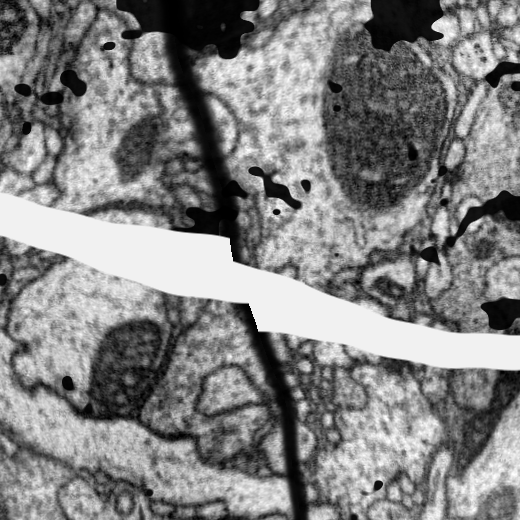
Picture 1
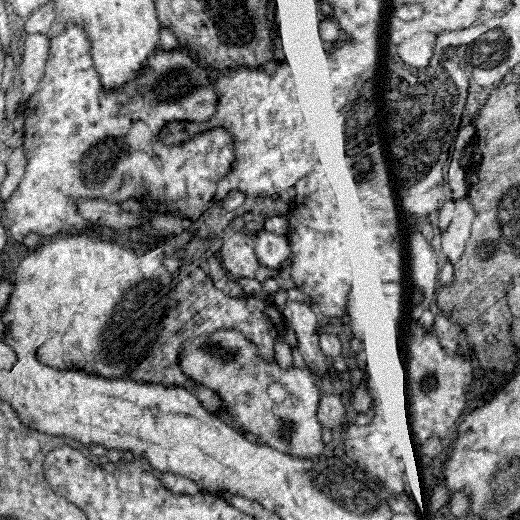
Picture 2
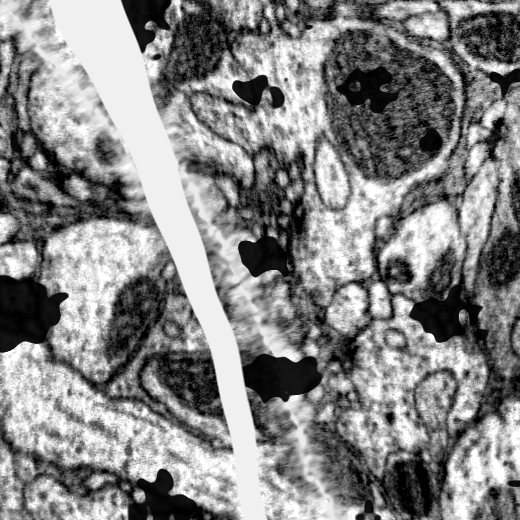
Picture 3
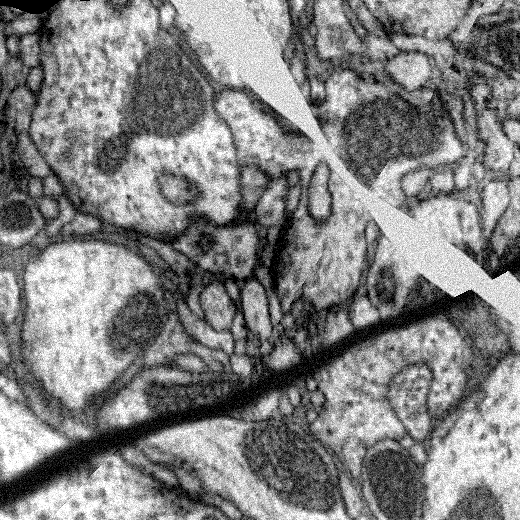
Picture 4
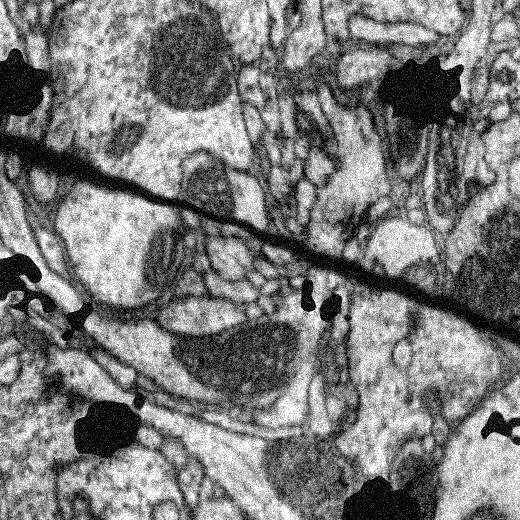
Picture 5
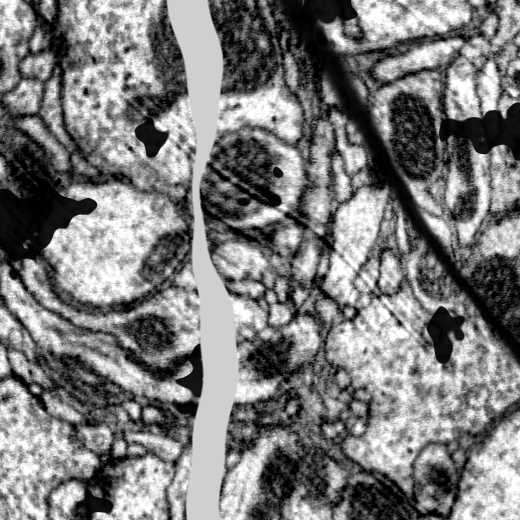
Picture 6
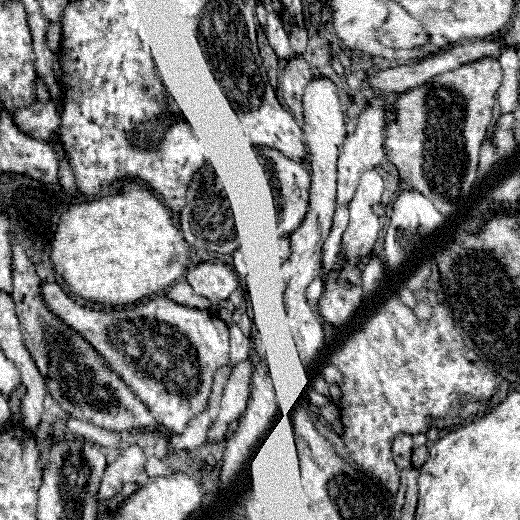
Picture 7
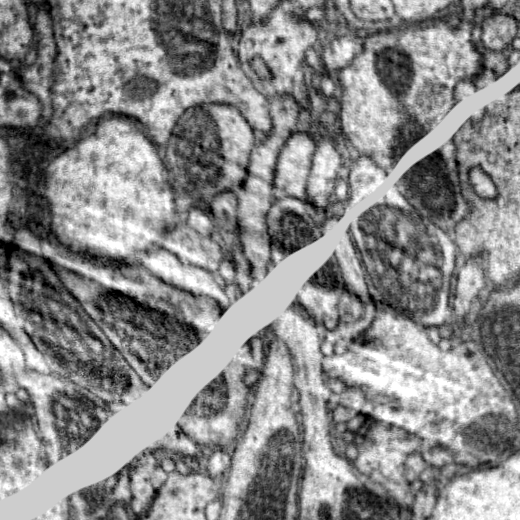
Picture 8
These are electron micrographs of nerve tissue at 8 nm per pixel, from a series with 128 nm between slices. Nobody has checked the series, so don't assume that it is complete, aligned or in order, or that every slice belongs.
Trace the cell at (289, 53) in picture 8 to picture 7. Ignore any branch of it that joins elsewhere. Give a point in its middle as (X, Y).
(298, 72)

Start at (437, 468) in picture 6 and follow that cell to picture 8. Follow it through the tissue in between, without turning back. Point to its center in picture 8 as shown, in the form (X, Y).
(415, 466)

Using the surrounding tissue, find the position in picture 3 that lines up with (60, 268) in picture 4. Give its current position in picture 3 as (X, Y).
(79, 238)

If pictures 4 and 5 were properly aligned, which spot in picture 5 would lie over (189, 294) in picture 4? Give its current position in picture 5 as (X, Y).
(202, 243)

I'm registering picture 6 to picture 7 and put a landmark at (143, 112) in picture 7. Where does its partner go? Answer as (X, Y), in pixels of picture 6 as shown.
(145, 85)

